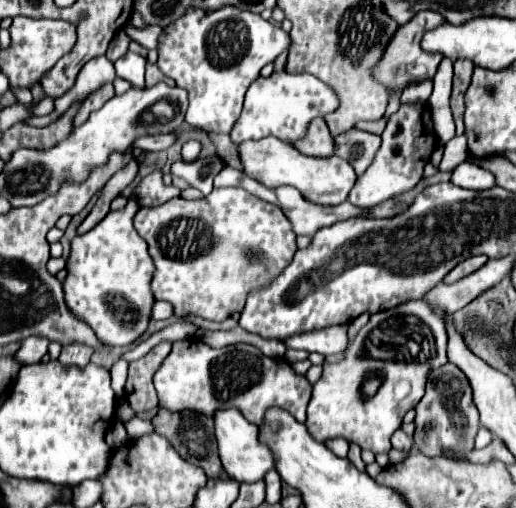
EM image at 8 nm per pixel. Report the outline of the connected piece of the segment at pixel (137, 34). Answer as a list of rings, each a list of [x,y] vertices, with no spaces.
[[[127,25],[125,31],[127,31],[127,35],[129,35],[133,41],[137,41],[139,45],[143,45],[143,47],[147,47],[147,49],[159,49],[159,37],[163,35],[163,29],[161,29],[161,27],[151,25],[151,27],[147,27],[147,29],[135,29],[135,27]]]

